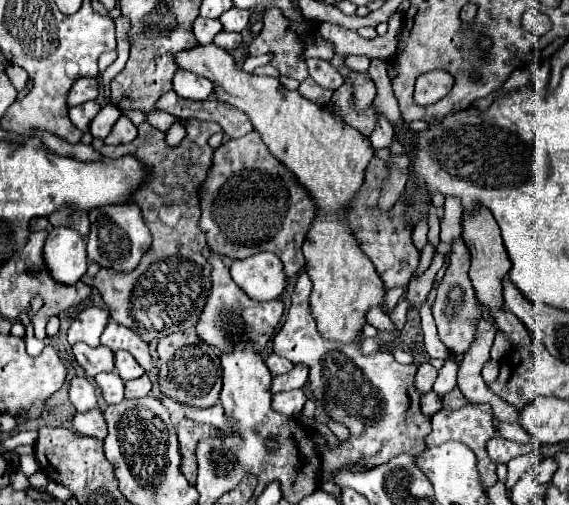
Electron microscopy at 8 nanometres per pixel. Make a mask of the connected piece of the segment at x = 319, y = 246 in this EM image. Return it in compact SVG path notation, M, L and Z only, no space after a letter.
M214 43L180 51L174 57L174 63L182 71L192 71L210 79L218 101L248 115L268 151L294 173L298 183L316 203L318 211L302 245L306 273L314 283L310 295L312 315L324 337L352 341L366 321L364 313L368 307L380 305L386 291L374 265L358 247L358 239L346 223L346 207L350 207L364 183L364 169L374 159L374 149L356 129L346 125L346 121L328 107L320 107L300 97L298 91L288 91L274 77L258 77L242 71L236 65L236 59Z

